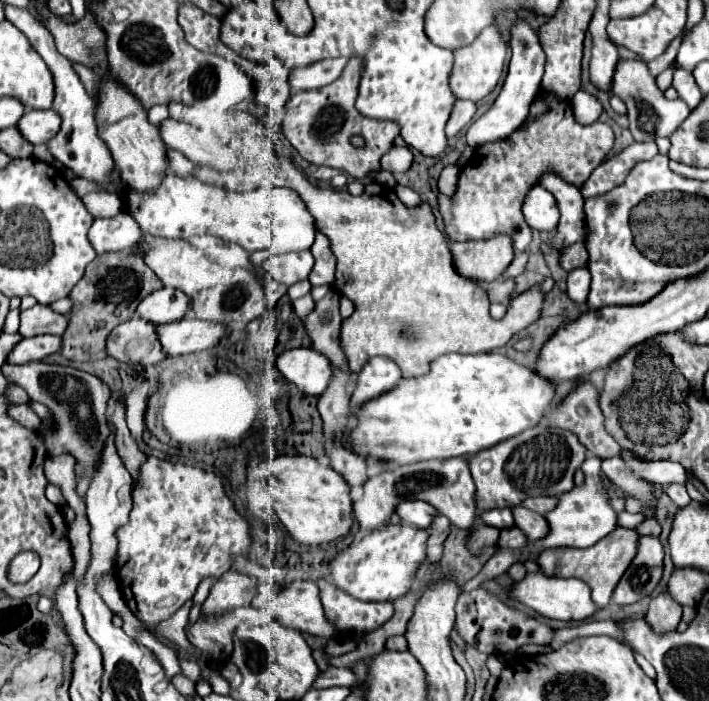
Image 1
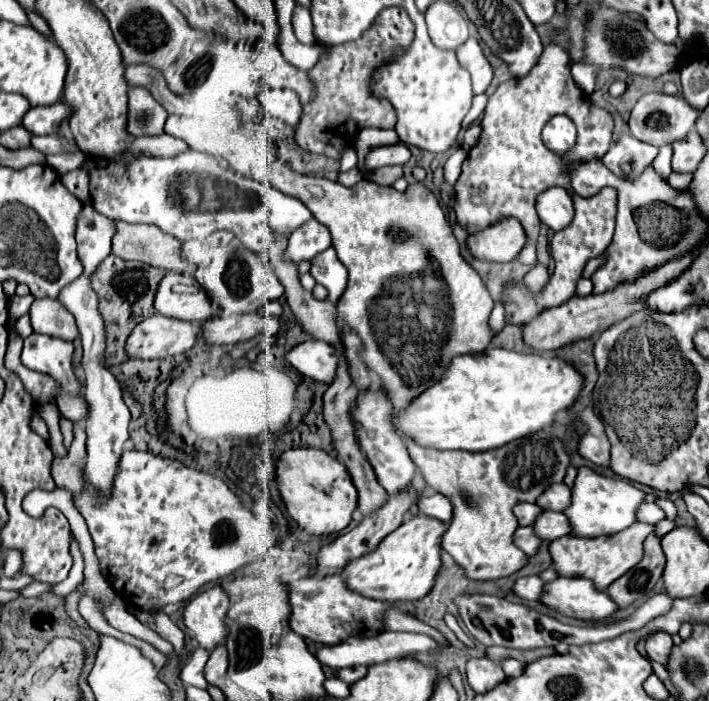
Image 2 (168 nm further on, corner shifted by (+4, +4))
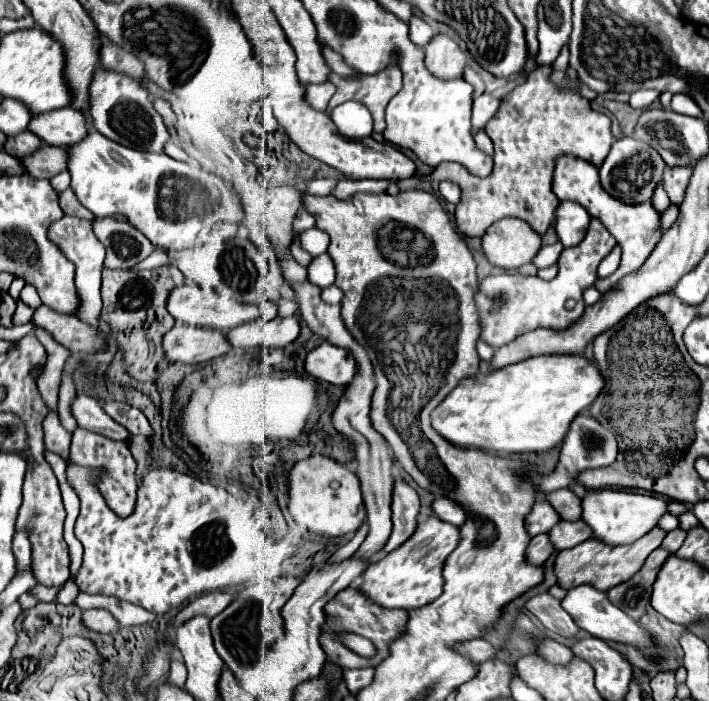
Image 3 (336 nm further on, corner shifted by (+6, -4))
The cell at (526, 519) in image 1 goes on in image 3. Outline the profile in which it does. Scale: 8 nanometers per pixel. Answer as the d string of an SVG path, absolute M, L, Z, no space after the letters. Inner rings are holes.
M561 520L559 524L555 524L555 528L551 528L549 538L555 550L565 550L565 548L573 548L579 542L585 542L587 538L591 538L591 528L581 520L575 520L575 522Z

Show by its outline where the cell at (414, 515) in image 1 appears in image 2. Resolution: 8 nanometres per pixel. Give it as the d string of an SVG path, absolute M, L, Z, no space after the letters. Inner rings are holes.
M443 494L419 498L419 512L433 516L437 520L443 520L443 522L451 522L451 518L453 518L453 506Z

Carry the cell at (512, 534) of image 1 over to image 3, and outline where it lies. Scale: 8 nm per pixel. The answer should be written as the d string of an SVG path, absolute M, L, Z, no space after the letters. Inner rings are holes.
M539 534L539 536L531 538L525 548L527 562L535 564L535 566L543 566L543 562L551 556L551 552L553 552L553 546L551 546L547 534Z

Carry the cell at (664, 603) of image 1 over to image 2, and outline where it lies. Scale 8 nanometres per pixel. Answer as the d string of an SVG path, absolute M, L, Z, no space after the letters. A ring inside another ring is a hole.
M657 632L657 634L649 636L645 648L647 648L647 654L649 654L651 660L665 666L669 662L669 656L671 656L673 640L671 640L671 636L667 632Z

